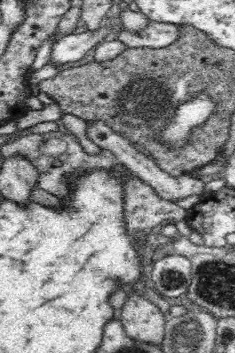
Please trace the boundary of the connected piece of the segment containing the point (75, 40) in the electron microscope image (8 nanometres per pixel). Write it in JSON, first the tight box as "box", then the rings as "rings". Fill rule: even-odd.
{"box":[50,25,112,64],"rings":[[[107,25],[97,30],[87,30],[80,34],[63,35],[52,44],[50,64],[69,64],[81,60],[91,48],[95,48],[112,33],[112,26]]]}

